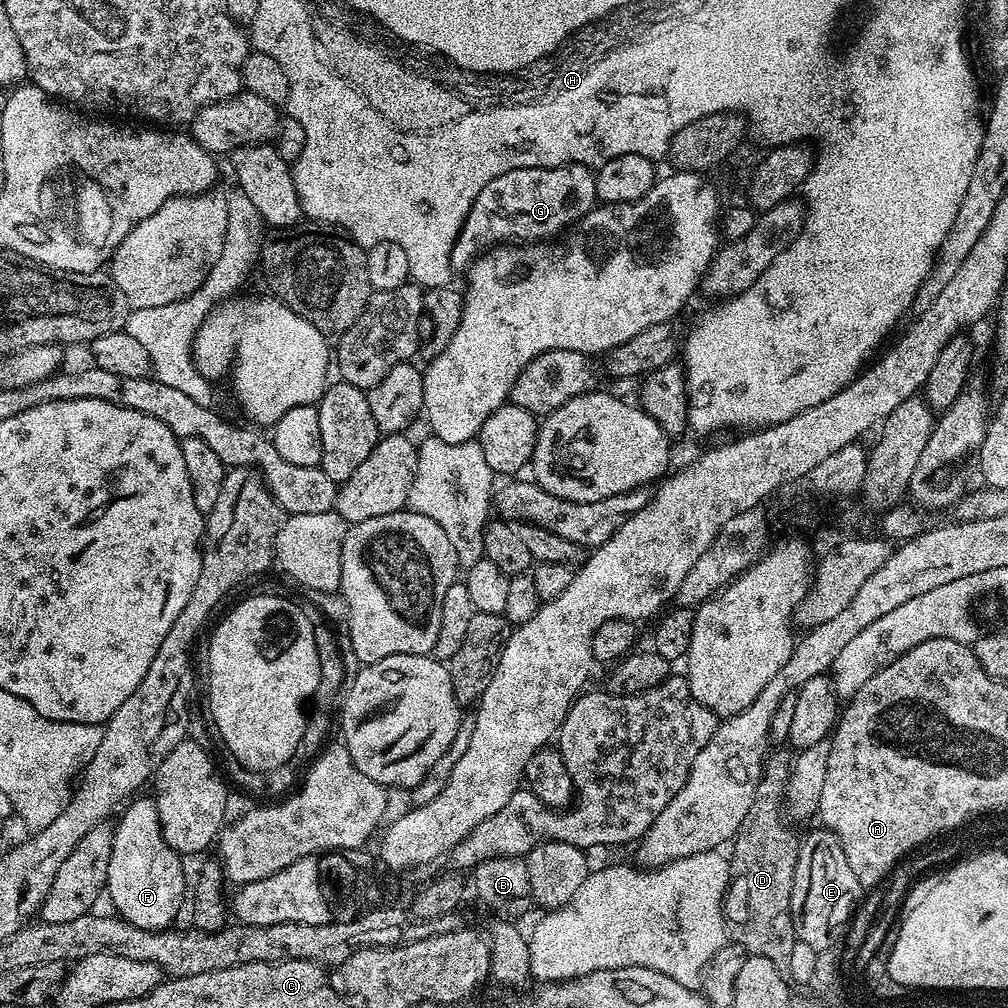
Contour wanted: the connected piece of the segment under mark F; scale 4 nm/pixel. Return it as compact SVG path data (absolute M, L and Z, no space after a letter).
M137 795L123 805L119 813L120 821L115 821L112 830L112 849L110 850L110 866L106 885L107 899L112 899L115 915L121 916L134 926L142 926L142 930L163 932L173 927L172 919L180 912L180 903L185 903L184 868L180 865L181 853L175 852L166 842L162 834L162 826L158 818L155 799L151 795Z

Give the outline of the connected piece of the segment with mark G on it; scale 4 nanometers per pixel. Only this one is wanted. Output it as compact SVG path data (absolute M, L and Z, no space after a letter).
M565 164L563 168L519 168L498 174L474 198L470 214L452 247L452 267L466 270L476 257L497 244L523 246L548 242L551 236L571 229L577 220L597 207L596 173L584 164Z

